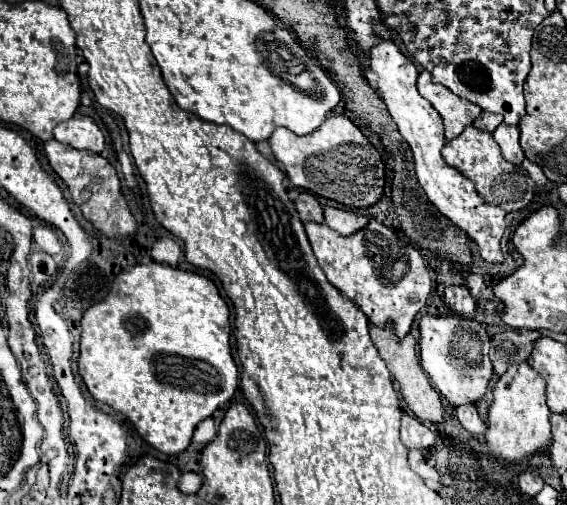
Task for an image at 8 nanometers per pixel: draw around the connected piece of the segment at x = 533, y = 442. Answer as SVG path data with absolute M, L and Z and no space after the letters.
M527 361L511 363L493 387L493 401L487 411L489 427L485 433L489 449L497 451L501 459L533 457L551 441L549 415L551 411L545 401L545 381L541 379L541 375L537 375Z

